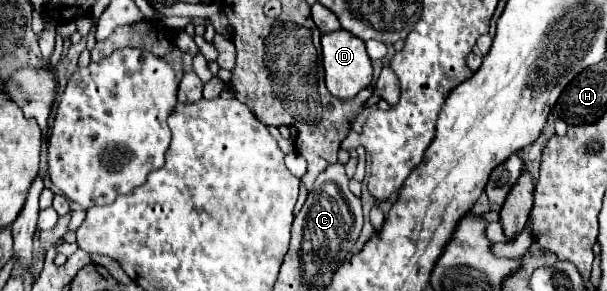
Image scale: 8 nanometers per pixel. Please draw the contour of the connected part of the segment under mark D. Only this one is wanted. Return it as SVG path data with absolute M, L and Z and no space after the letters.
M346 30L328 32L322 36L322 64L326 70L328 92L340 100L354 98L360 90L368 88L372 82L372 64L366 54L366 46L360 38Z

